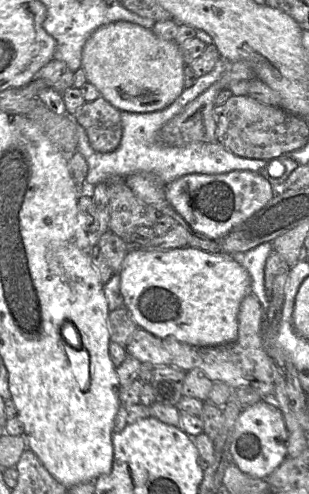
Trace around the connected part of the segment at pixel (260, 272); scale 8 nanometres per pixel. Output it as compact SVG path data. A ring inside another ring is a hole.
M263 243L246 252L230 254L248 271L251 278L251 294L255 295L260 302L263 315L267 312L268 307L264 270L266 261L272 252L272 243Z

